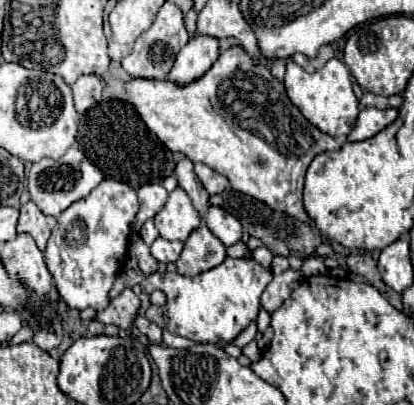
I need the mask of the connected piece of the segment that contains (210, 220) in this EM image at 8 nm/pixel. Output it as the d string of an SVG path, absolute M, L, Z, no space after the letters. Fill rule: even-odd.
M210 206L206 214L206 226L224 246L232 246L242 240L242 224L224 208Z

